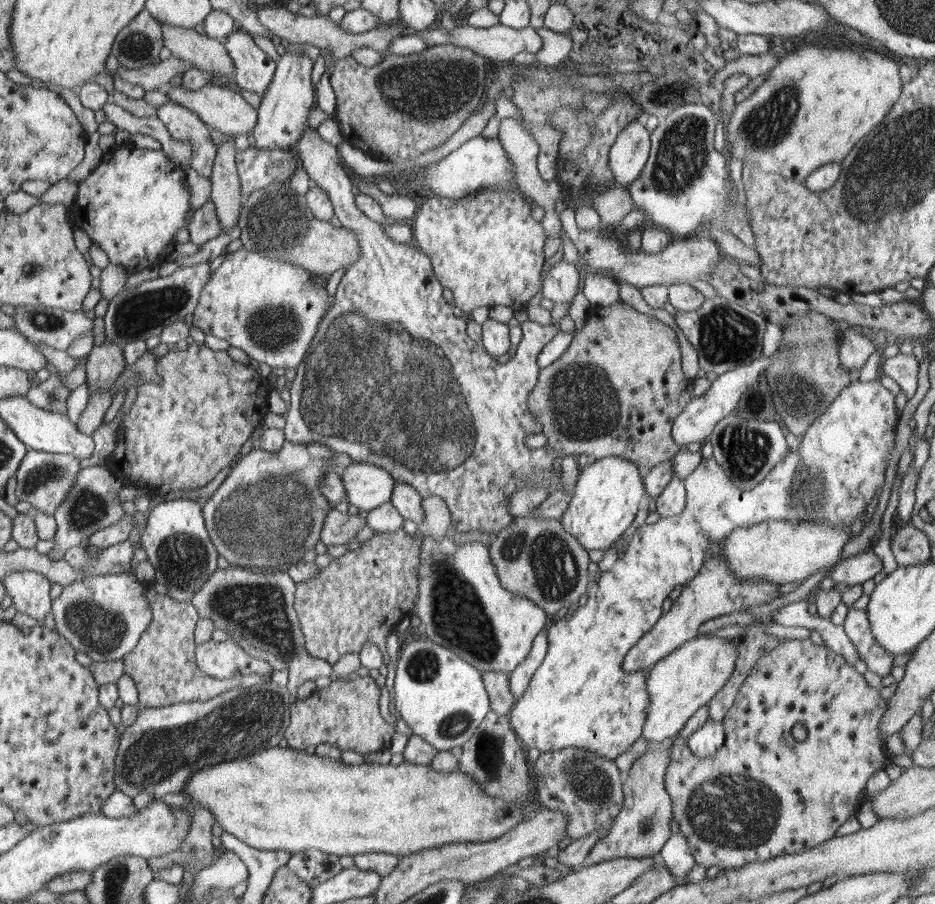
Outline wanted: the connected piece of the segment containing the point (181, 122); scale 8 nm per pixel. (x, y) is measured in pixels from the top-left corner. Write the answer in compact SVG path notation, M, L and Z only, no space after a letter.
M168 100L157 107L157 117L167 126L174 140L191 144L190 166L206 178L211 178L218 145L214 145L205 122L191 110Z

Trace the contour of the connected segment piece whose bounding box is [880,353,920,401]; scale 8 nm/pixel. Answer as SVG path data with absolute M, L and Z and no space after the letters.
M898 353L893 357L883 358L880 368L886 376L897 382L909 401L916 392L919 364L913 354Z

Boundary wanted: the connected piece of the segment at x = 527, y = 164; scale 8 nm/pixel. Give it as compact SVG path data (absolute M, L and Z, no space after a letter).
M504 118L498 125L499 133L498 138L504 147L504 150L508 153L508 156L512 159L515 166L515 173L517 174L517 189L525 194L530 200L535 201L538 205L543 206L545 214L541 220L542 228L546 236L560 238L560 230L562 224L557 213L559 202L563 192L555 188L553 184L548 181L544 181L538 173L536 168L537 156L539 152L539 145L536 143L529 131L525 129L521 121L515 118Z

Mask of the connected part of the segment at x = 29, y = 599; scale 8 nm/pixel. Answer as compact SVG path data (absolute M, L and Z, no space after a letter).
M21 571L6 575L2 582L17 611L28 614L43 624L44 616L51 612L53 603L50 597L52 582L49 578L35 571Z

